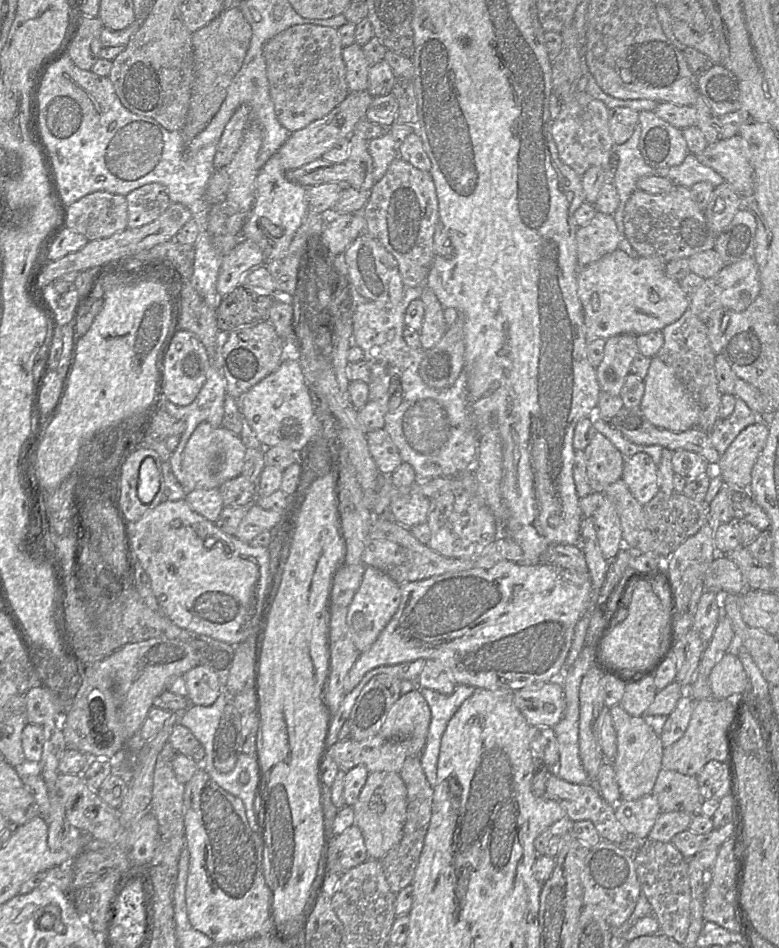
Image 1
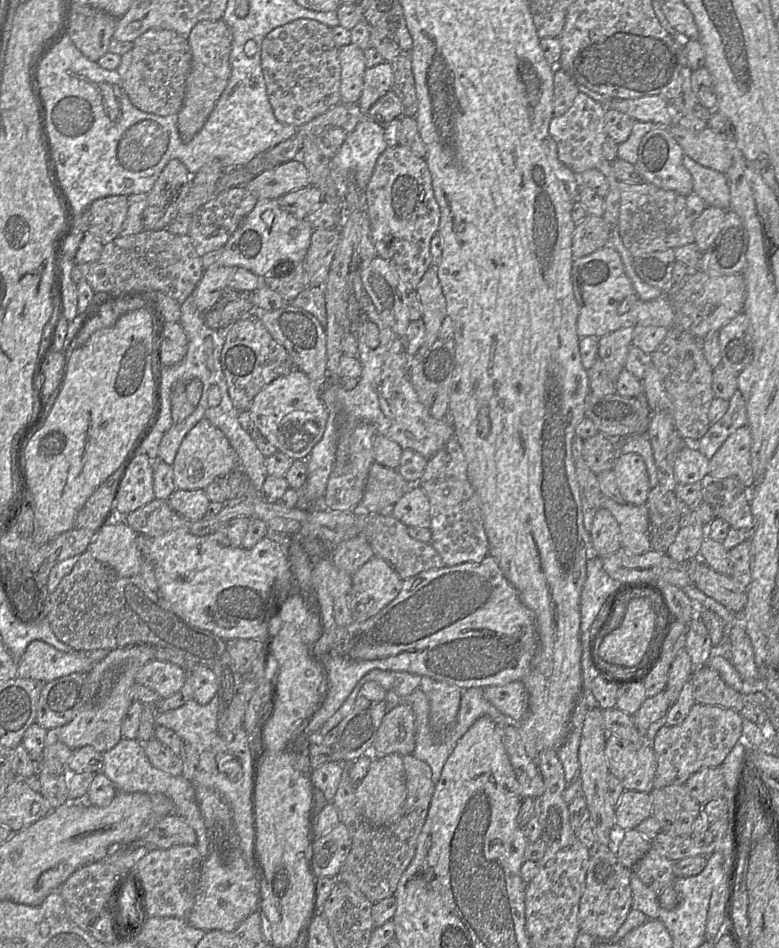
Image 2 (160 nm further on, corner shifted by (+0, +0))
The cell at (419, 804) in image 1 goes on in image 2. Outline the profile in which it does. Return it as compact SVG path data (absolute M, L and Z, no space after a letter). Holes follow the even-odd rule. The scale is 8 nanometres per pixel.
M406 754L402 758L406 772L407 797L395 823L374 826L361 815L355 806L356 788L345 769L332 801L339 811L340 822L348 828L352 838L351 850L335 877L336 883L343 882L353 890L358 890L372 903L392 896L395 892L403 872L415 855L418 836L434 792L435 783L432 781L430 766L412 754Z

